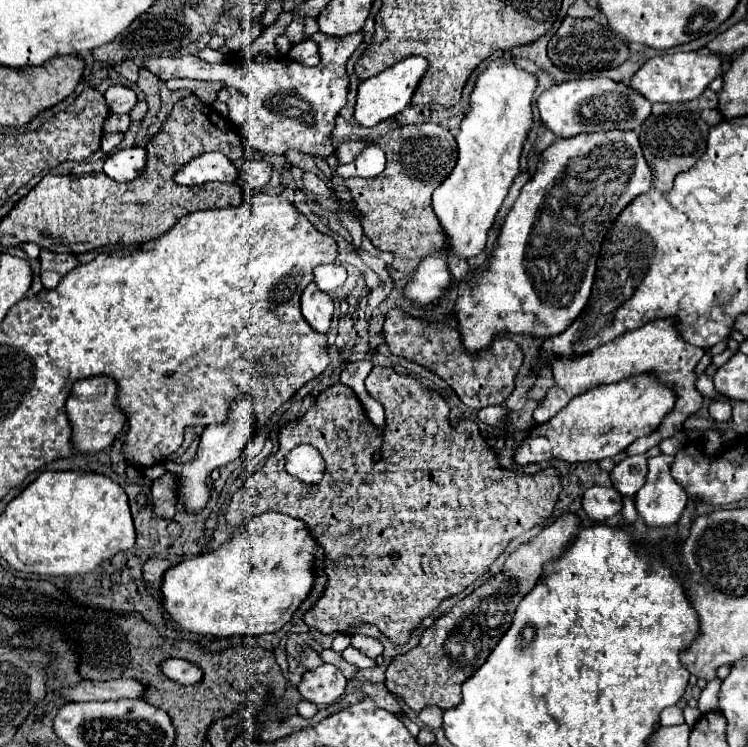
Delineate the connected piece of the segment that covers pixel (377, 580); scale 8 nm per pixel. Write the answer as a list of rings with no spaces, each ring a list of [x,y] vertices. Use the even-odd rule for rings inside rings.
[[[374,366],[372,372],[368,374],[366,378],[366,390],[372,398],[376,398],[384,410],[386,410],[386,426],[382,430],[376,430],[360,400],[356,398],[356,394],[352,392],[352,388],[344,386],[344,384],[336,384],[328,390],[324,390],[316,404],[306,412],[302,414],[296,422],[292,424],[286,424],[282,430],[280,430],[280,448],[276,454],[268,456],[264,468],[260,468],[258,472],[254,472],[246,482],[244,486],[232,496],[232,502],[228,506],[228,512],[226,512],[226,520],[232,524],[232,526],[238,526],[242,524],[246,518],[252,518],[252,516],[258,516],[262,512],[284,512],[288,516],[296,516],[298,520],[304,520],[308,526],[312,526],[312,534],[316,536],[318,544],[326,550],[326,574],[328,574],[328,584],[326,584],[326,590],[324,590],[324,596],[306,612],[304,616],[304,622],[310,626],[310,628],[316,628],[320,632],[344,632],[352,626],[360,626],[362,622],[366,624],[372,624],[372,626],[378,626],[380,632],[384,632],[394,644],[406,644],[408,638],[410,638],[410,632],[422,622],[422,618],[426,618],[428,614],[432,614],[438,604],[448,598],[448,596],[454,596],[458,592],[462,592],[466,586],[470,586],[472,582],[476,582],[478,578],[482,578],[490,564],[506,550],[508,542],[528,530],[532,530],[534,526],[542,524],[546,518],[550,518],[550,514],[554,512],[554,506],[556,506],[556,500],[558,500],[558,494],[562,490],[562,478],[560,478],[560,470],[558,468],[544,468],[536,474],[526,474],[526,472],[514,472],[514,470],[506,470],[500,466],[500,456],[494,448],[488,446],[486,438],[482,432],[478,432],[478,424],[476,422],[470,422],[468,424],[458,424],[458,426],[450,426],[448,422],[448,404],[446,400],[436,392],[436,390],[430,390],[426,386],[422,386],[416,378],[412,376],[402,376],[398,374],[394,368],[386,368],[386,366]],[[298,444],[312,444],[320,450],[320,454],[324,456],[324,462],[326,462],[326,472],[324,472],[324,478],[316,484],[306,484],[298,478],[294,478],[292,474],[286,472],[284,468],[284,460],[286,460],[286,454],[288,454],[288,446],[298,446]],[[376,450],[382,450],[382,460],[380,462],[374,462],[372,460],[372,454]]]

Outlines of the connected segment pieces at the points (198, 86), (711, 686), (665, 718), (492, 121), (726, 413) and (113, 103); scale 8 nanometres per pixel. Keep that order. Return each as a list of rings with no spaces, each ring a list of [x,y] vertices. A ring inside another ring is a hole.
[[[172,79],[166,82],[171,90],[186,89],[192,94],[200,96],[200,100],[204,100],[204,104],[212,104],[218,98],[218,92],[222,90],[222,82],[200,82],[200,80],[191,79]]]
[[[710,680],[706,684],[706,688],[702,690],[702,694],[698,698],[698,710],[700,712],[716,710],[716,706],[718,706],[718,688],[720,688],[720,680]]]
[[[672,706],[672,708],[666,708],[660,716],[660,724],[662,726],[680,726],[684,724],[684,714],[682,714],[682,708],[680,706]]]
[[[504,54],[502,58],[488,64],[488,68],[478,76],[476,86],[470,94],[470,112],[462,120],[460,134],[456,136],[458,142],[458,162],[454,166],[454,172],[434,190],[432,196],[432,208],[448,236],[450,252],[454,256],[472,258],[484,250],[486,234],[490,226],[494,224],[494,218],[514,182],[514,178],[520,172],[520,156],[524,142],[528,138],[528,132],[532,128],[532,96],[538,86],[538,78],[534,72],[526,72],[524,68],[514,64],[514,58],[510,54]]]
[[[714,400],[708,408],[710,416],[716,420],[716,422],[728,422],[730,416],[732,416],[732,404],[728,402],[722,402],[722,400]]]
[[[120,84],[110,86],[106,90],[104,98],[106,98],[106,104],[108,104],[112,114],[128,114],[132,110],[132,106],[136,104],[136,100],[138,100],[136,94],[130,88],[120,86]]]

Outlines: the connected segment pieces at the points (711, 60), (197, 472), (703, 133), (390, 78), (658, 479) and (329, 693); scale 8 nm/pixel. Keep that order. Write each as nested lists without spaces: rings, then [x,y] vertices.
[[[678,52],[650,58],[630,80],[650,102],[684,102],[700,96],[722,74],[722,58],[716,52]]]
[[[248,398],[232,402],[232,414],[230,414],[228,422],[206,426],[202,436],[200,436],[200,446],[198,446],[196,456],[190,462],[176,464],[172,468],[172,474],[178,478],[176,480],[176,498],[182,504],[182,510],[186,514],[200,514],[208,506],[208,500],[210,500],[208,478],[210,478],[212,470],[222,468],[222,466],[226,466],[226,464],[230,464],[242,456],[242,452],[250,440],[250,434],[252,434],[252,424],[254,424],[252,402]]]
[[[672,104],[664,114],[650,116],[640,130],[640,144],[654,176],[654,188],[658,188],[660,192],[668,192],[674,184],[674,178],[680,172],[690,170],[696,160],[706,152],[706,142],[708,124],[700,118],[700,112],[696,110],[688,110],[682,104]]]
[[[410,56],[410,58],[400,60],[394,66],[386,68],[378,76],[364,80],[358,88],[358,100],[356,100],[356,110],[354,110],[356,122],[360,126],[370,128],[370,126],[376,126],[378,122],[382,122],[386,118],[394,118],[398,112],[402,112],[410,104],[410,100],[412,100],[420,80],[424,78],[426,70],[428,70],[428,60],[424,60],[420,56]]]
[[[666,454],[648,458],[648,480],[634,500],[636,512],[648,528],[674,526],[688,504],[686,492],[670,476],[672,460]]]
[[[322,664],[316,670],[308,670],[298,686],[304,700],[318,704],[318,706],[330,706],[346,692],[346,678],[342,672],[332,664]]]

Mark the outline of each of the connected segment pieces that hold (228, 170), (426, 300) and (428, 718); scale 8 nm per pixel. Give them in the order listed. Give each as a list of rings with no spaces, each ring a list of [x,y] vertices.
[[[206,152],[192,158],[174,176],[174,182],[182,186],[196,186],[210,180],[236,182],[236,168],[221,152]]]
[[[446,254],[428,256],[420,262],[414,278],[406,284],[404,294],[416,304],[430,304],[444,294],[450,282],[450,272],[446,266]]]
[[[427,706],[418,715],[419,720],[432,729],[439,729],[443,722],[443,710],[436,706]]]

